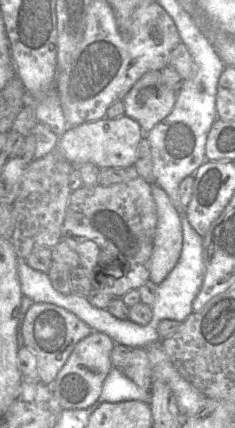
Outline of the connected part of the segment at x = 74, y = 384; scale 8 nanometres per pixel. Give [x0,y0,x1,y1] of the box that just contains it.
[50,331,115,410]

